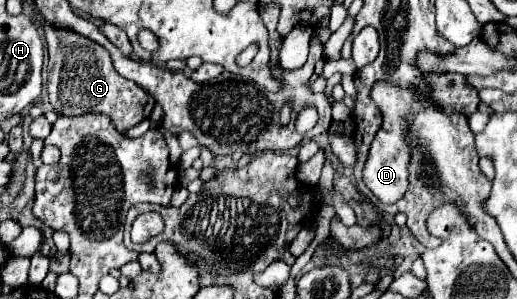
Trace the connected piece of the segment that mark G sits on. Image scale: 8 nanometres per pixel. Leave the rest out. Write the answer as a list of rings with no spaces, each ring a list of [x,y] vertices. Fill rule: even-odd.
[[[43,22],[45,26],[45,40],[47,40],[47,54],[49,54],[49,78],[47,78],[47,92],[49,102],[61,116],[81,116],[81,114],[107,114],[119,132],[133,128],[141,120],[151,116],[155,100],[135,82],[123,78],[113,68],[109,52],[79,36],[71,30],[57,30],[51,24]]]

